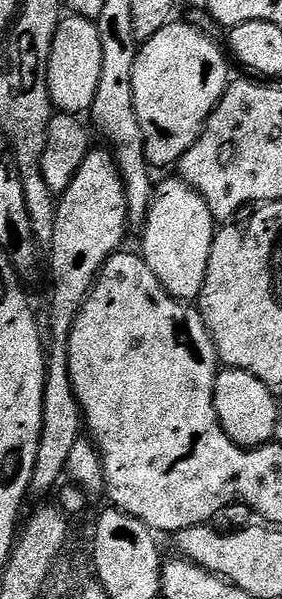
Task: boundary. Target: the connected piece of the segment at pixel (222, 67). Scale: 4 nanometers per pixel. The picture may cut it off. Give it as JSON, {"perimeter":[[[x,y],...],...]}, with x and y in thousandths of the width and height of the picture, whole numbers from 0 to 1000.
{"perimeter":[[[606,37],[489,78],[472,125],[479,190],[493,197],[493,217],[507,217],[514,264],[546,282],[585,280],[596,274],[624,275],[649,264],[649,257],[663,257],[663,250],[691,244],[706,224],[727,215],[727,205],[741,202],[741,194],[791,164],[798,152],[812,149],[816,102],[791,80],[784,88],[780,77],[752,65],[752,58],[713,53],[670,40]]]}

